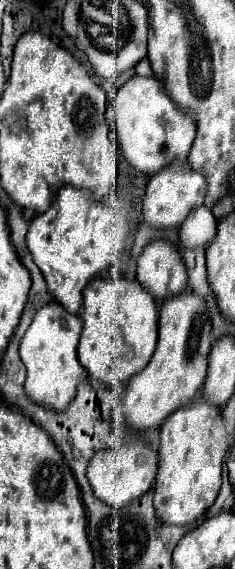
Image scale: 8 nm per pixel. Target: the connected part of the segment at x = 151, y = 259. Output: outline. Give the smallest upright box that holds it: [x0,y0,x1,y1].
[136,240,188,300]

